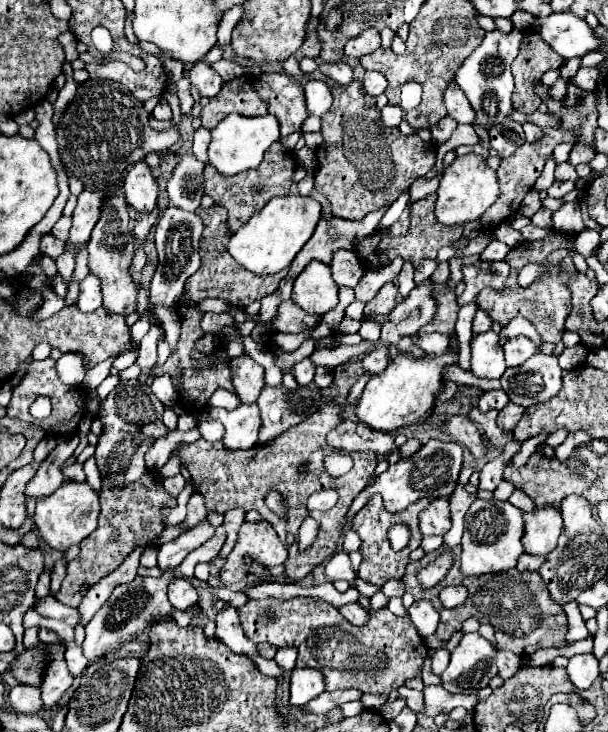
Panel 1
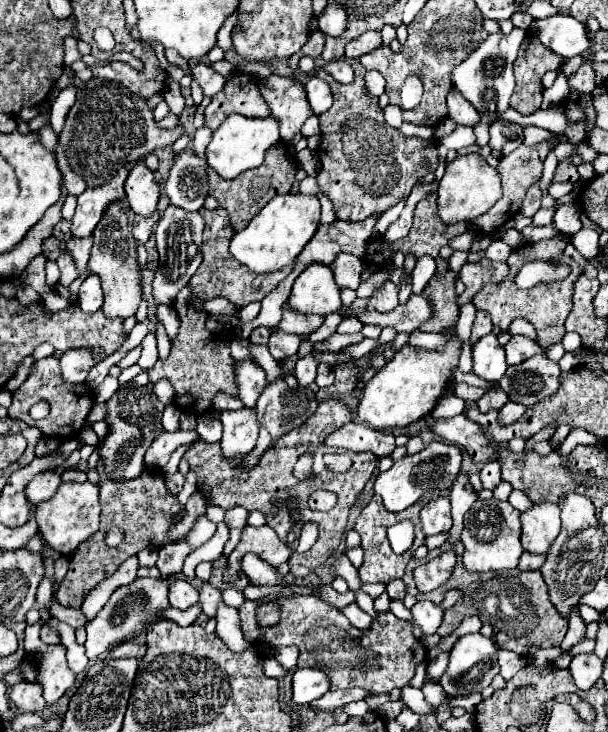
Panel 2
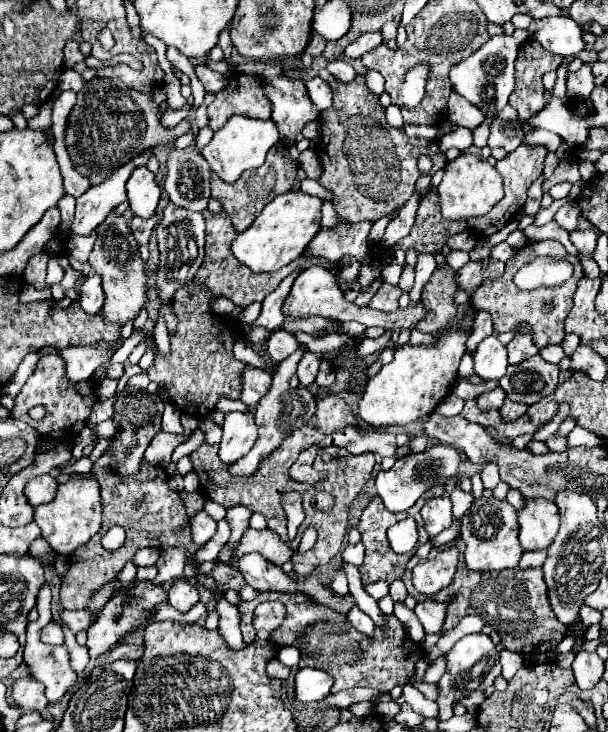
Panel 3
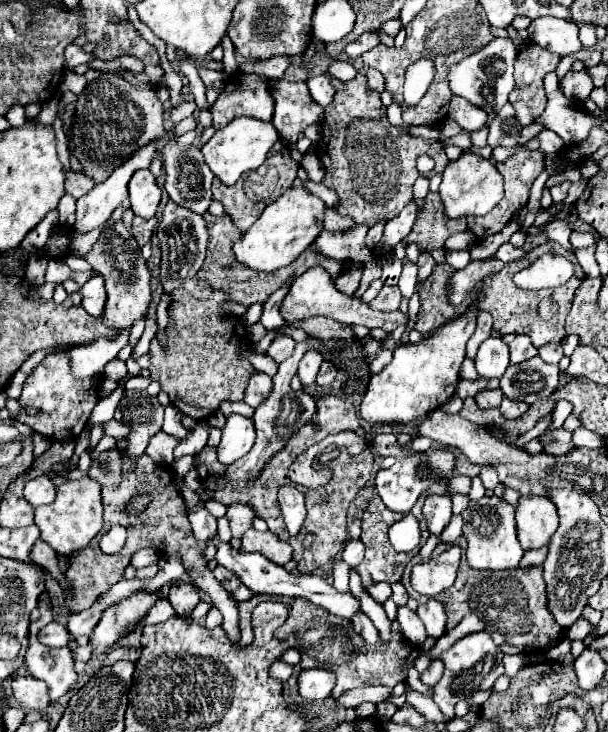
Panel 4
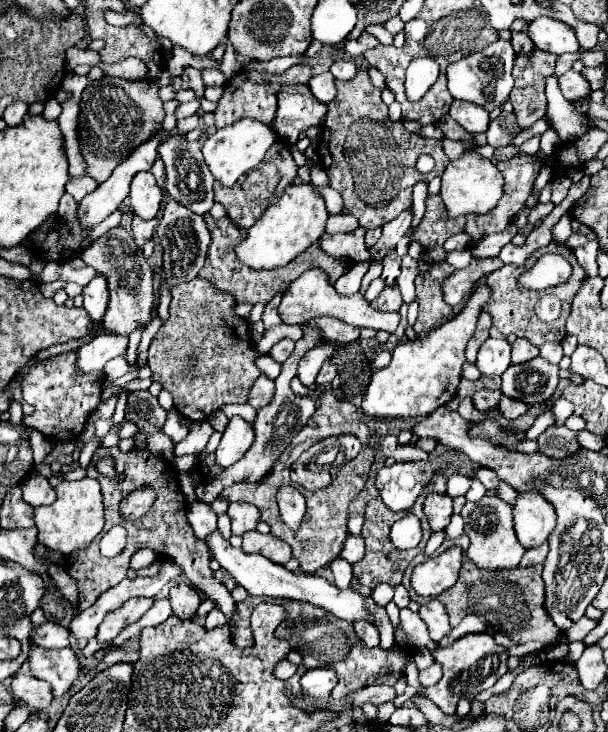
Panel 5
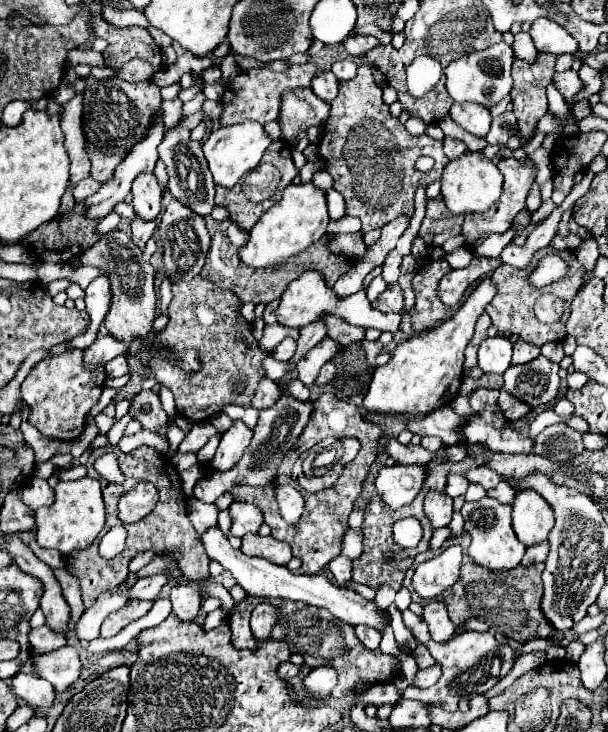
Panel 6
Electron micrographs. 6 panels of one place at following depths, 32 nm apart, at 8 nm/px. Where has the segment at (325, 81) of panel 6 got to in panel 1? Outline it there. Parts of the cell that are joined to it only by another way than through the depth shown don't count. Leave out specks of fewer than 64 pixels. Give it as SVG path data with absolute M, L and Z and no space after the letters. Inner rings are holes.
M308 80L304 86L304 92L306 92L308 114L322 116L332 106L332 94L324 80Z

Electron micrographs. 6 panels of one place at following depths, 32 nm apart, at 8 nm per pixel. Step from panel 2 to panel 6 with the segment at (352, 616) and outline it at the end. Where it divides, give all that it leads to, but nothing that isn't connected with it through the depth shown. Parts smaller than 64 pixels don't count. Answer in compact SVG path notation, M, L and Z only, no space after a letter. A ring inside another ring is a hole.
M356 626L356 636L358 640L368 648L368 650L376 650L380 646L380 632L376 632L374 628L368 628L368 626Z

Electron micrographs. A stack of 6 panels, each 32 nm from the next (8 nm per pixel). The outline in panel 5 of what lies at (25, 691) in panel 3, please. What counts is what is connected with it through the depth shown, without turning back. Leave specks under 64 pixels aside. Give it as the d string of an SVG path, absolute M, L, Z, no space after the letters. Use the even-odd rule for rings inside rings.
M16 674L12 678L12 694L16 700L22 700L22 704L38 712L46 710L54 698L52 686L30 674Z

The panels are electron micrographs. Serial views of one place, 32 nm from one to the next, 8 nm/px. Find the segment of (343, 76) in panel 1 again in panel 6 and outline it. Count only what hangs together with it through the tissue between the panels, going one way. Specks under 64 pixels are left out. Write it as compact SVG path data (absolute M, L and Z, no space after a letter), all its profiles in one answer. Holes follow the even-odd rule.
M338 60L332 64L332 72L336 74L338 80L352 80L356 76L356 70L358 70L358 64L354 60Z

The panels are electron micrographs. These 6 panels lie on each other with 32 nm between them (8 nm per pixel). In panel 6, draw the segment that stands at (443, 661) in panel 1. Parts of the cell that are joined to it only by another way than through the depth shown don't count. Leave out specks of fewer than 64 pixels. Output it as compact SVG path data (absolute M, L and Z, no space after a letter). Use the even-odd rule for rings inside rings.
M436 664L436 666L432 666L432 668L426 668L426 670L420 670L420 672L416 674L414 686L416 686L416 688L430 688L430 686L434 686L438 680L440 680L440 664Z

